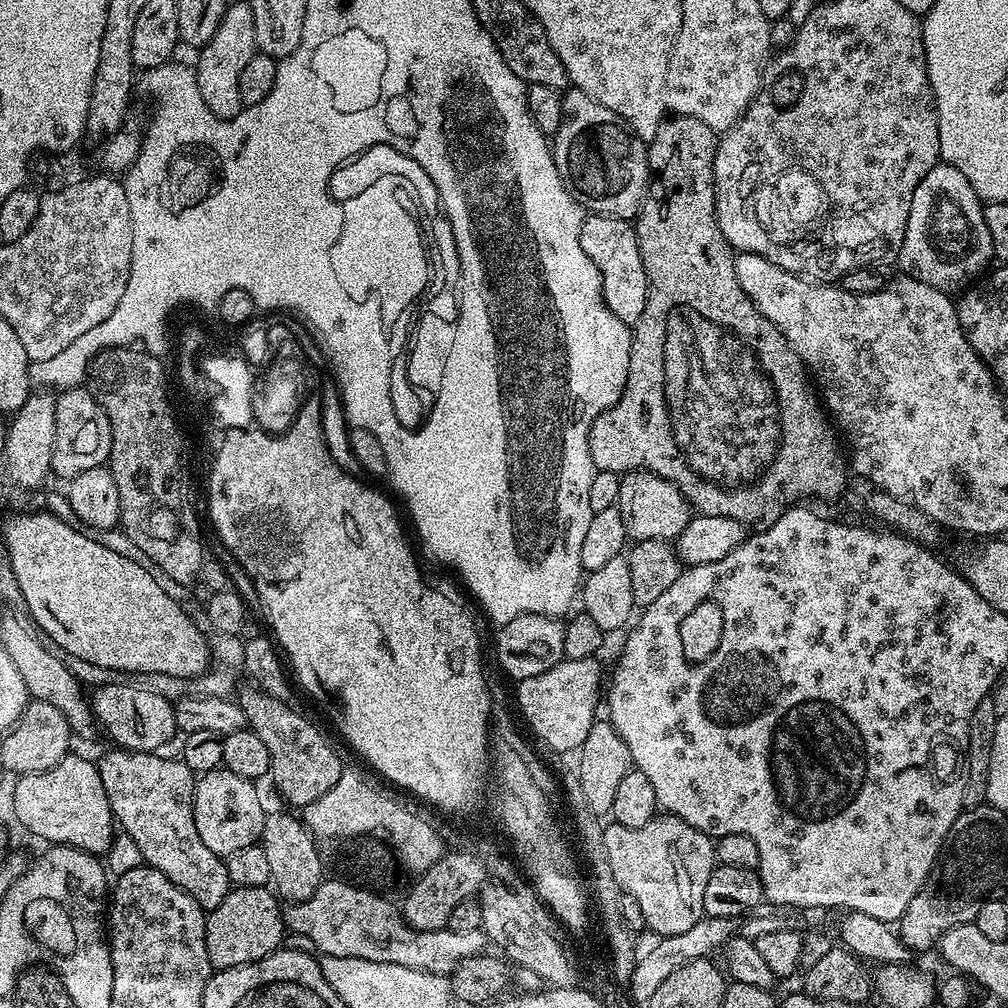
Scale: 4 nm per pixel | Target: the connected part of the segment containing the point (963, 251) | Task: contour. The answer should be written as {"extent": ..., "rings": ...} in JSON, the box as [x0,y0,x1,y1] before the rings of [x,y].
{"extent":[898,162,993,294],"rings":[[[938,162],[930,170],[930,174],[926,174],[926,178],[918,182],[918,190],[914,190],[914,202],[910,206],[910,218],[898,259],[900,259],[900,268],[904,271],[901,273],[905,277],[926,282],[926,286],[934,286],[949,294],[955,293],[955,288],[963,280],[971,281],[989,267],[988,260],[993,259],[992,243],[990,230],[986,226],[982,201],[970,186],[970,182],[966,182],[966,178],[962,178],[958,170],[954,170],[954,166]]]}

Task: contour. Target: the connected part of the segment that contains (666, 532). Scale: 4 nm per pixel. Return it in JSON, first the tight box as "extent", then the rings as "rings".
{"extent":[616,471,694,541],"rings":[[[639,471],[621,475],[616,507],[622,514],[622,526],[626,526],[628,540],[675,541],[692,519],[694,512],[688,499],[666,478],[653,472]]]}

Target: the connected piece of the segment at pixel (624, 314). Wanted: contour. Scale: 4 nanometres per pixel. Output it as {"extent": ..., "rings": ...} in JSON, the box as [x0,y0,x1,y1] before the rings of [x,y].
{"extent":[580,214,648,325],"rings":[[[588,214],[584,218],[580,241],[582,250],[586,250],[590,262],[598,266],[606,306],[623,324],[635,325],[642,310],[646,310],[646,298],[648,297],[646,270],[642,262],[642,254],[638,250],[635,227],[622,218]]]}

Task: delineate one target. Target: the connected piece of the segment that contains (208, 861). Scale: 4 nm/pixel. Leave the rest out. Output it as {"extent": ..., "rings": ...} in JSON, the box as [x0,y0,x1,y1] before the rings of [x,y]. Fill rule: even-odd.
{"extent":[98,746,230,910],"rings":[[[116,746],[113,752],[105,754],[98,760],[102,786],[106,790],[106,798],[112,807],[112,814],[117,825],[124,827],[126,835],[132,839],[134,847],[140,851],[140,856],[147,867],[158,870],[174,886],[178,886],[194,902],[198,902],[205,910],[217,908],[230,891],[227,863],[214,854],[214,850],[206,847],[206,842],[198,838],[198,826],[194,826],[194,806],[192,795],[196,792],[194,774],[184,765],[183,759],[167,760],[164,754],[153,754],[139,750],[123,752]]]}

